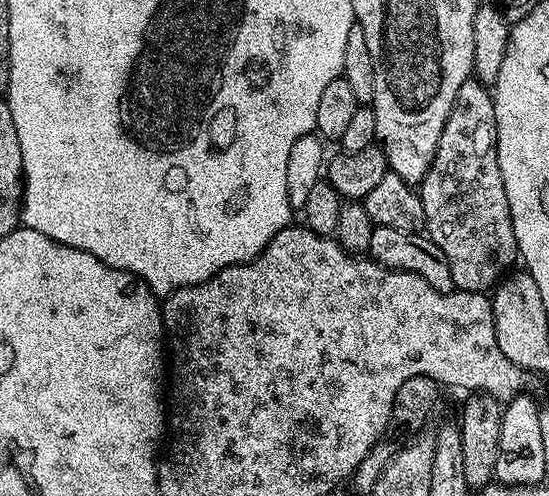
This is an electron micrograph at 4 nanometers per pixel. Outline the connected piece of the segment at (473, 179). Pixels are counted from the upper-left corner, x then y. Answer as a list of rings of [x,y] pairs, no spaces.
[[[467,79],[461,89],[457,89],[453,109],[445,121],[445,129],[441,129],[441,141],[437,141],[437,153],[429,165],[429,173],[425,173],[417,190],[425,209],[425,234],[445,257],[456,288],[481,292],[494,288],[515,267],[519,246],[513,233],[509,197],[505,197],[505,185],[501,181],[501,165],[497,161],[495,97],[479,79]]]

